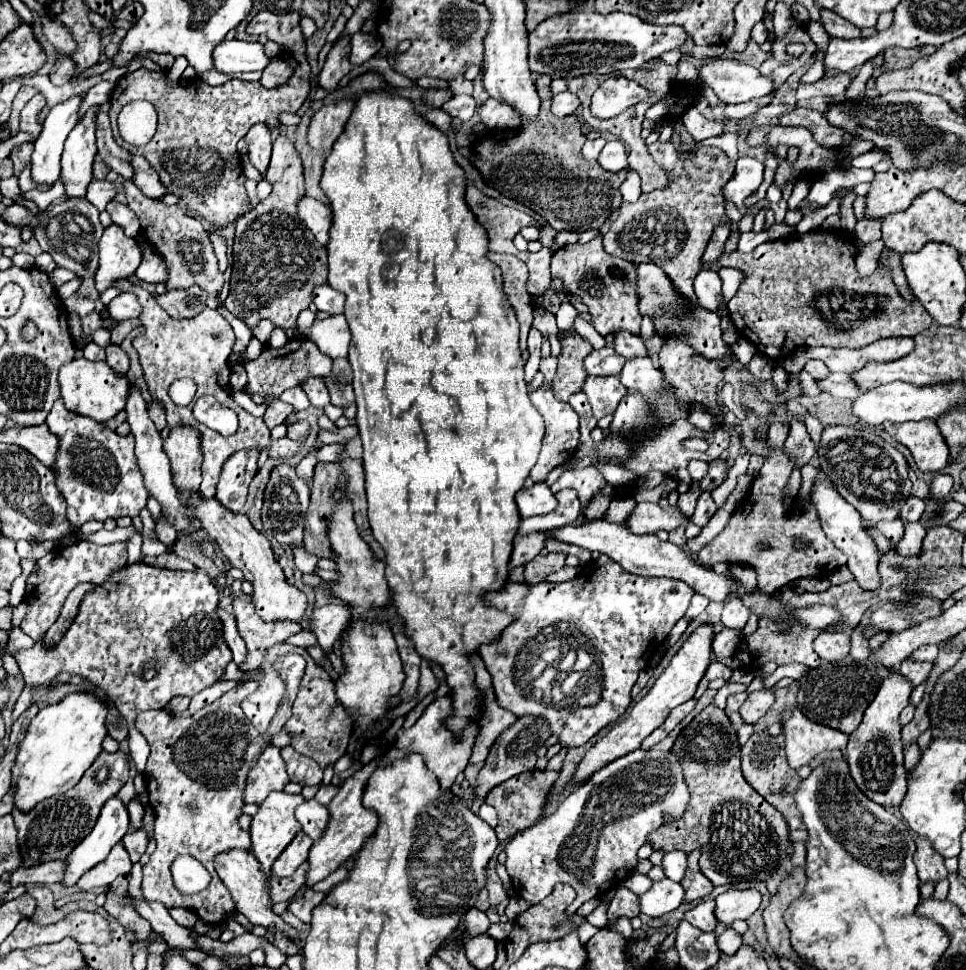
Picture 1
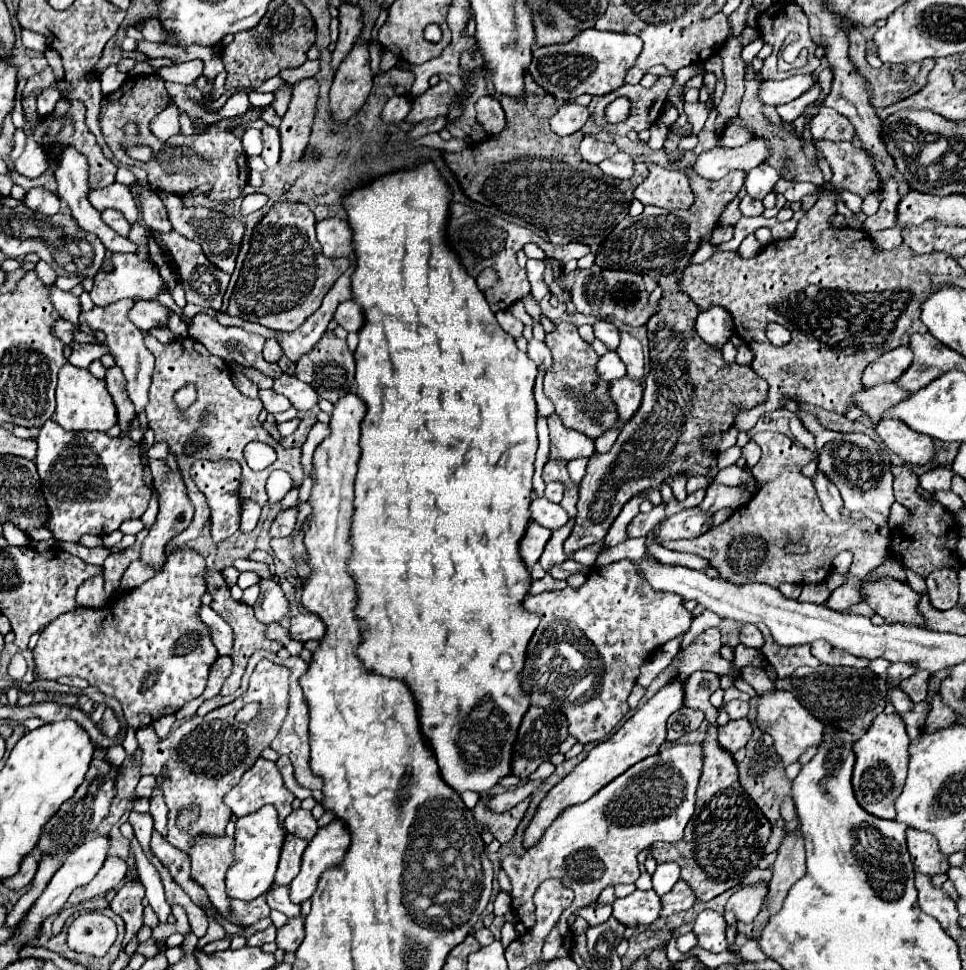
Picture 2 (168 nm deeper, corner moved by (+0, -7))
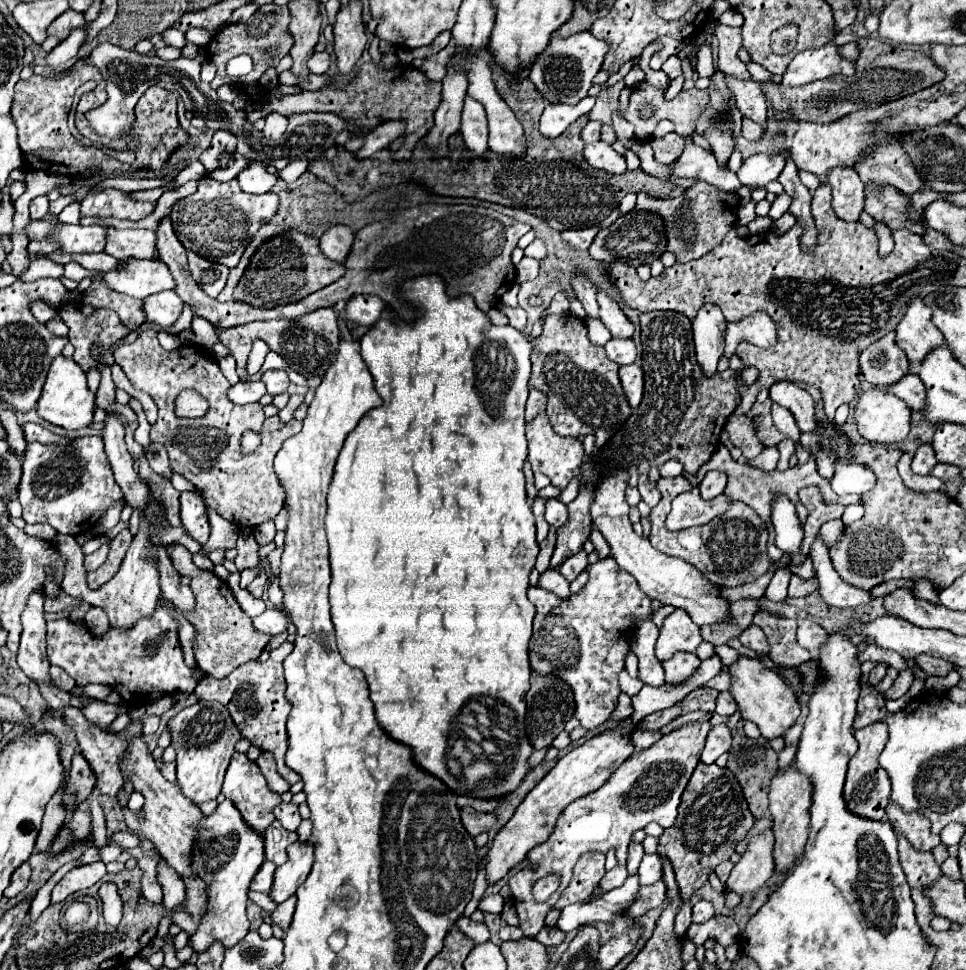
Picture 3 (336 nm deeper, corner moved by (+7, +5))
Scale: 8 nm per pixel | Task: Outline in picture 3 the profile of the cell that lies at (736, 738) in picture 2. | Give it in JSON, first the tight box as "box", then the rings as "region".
{"box":[702,722,732,764],"region":[[[726,722],[716,724],[706,738],[706,746],[704,746],[704,752],[702,752],[702,762],[706,762],[706,764],[716,762],[716,758],[720,754],[730,750],[730,744],[732,744],[732,734],[730,734],[728,724]]]}

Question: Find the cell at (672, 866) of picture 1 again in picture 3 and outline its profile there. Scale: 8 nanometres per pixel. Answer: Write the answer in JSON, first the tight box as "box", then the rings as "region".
{"box":[638,854,662,884],"region":[[[644,854],[642,864],[638,868],[640,884],[654,884],[662,880],[662,856],[660,854]]]}

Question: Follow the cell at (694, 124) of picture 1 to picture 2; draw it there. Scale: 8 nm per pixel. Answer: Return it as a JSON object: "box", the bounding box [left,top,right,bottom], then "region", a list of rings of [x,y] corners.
{"box":[719,124,753,148],"region":[[[729,124],[729,126],[725,128],[725,132],[721,134],[719,142],[721,142],[723,146],[727,146],[727,148],[739,148],[739,146],[747,144],[747,140],[751,140],[751,136],[753,136],[753,134],[751,134],[747,128],[743,128],[743,126],[739,126],[739,124]]]}

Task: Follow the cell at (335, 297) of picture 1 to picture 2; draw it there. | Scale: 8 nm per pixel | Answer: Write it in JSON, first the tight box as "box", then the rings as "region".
{"box":[335,302,365,332],"region":[[[343,302],[339,304],[337,312],[335,312],[335,320],[347,330],[347,332],[359,332],[365,324],[365,316],[361,306],[357,306],[355,302]]]}

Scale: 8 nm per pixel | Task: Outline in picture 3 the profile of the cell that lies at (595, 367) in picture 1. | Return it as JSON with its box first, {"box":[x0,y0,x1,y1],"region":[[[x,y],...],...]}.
{"box":[604,338,636,366],"region":[[[612,338],[612,340],[606,342],[604,350],[606,350],[608,360],[612,360],[612,362],[616,362],[620,366],[632,364],[634,358],[636,358],[636,346],[634,346],[632,340],[616,340],[616,338]]]}

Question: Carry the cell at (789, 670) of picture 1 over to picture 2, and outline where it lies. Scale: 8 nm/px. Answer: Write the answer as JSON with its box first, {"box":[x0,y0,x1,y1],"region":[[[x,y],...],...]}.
{"box":[671,628,731,678],"region":[[[707,628],[687,648],[681,648],[671,664],[677,666],[681,678],[693,674],[695,670],[727,674],[731,670],[731,662],[721,658],[719,648],[721,648],[719,628]]]}

